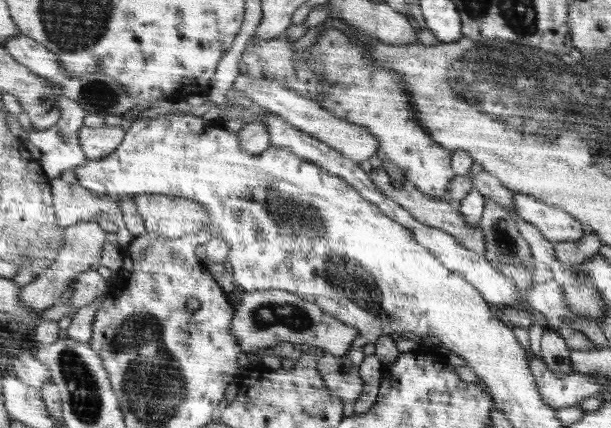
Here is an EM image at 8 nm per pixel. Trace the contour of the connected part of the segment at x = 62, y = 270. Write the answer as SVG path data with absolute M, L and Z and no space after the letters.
M93 220L70 226L66 230L66 245L60 250L53 267L23 287L20 298L23 298L24 304L38 312L44 312L47 308L57 305L59 298L69 290L71 283L75 283L81 275L99 266L101 256L104 256L105 244L107 244L107 234L109 232Z

